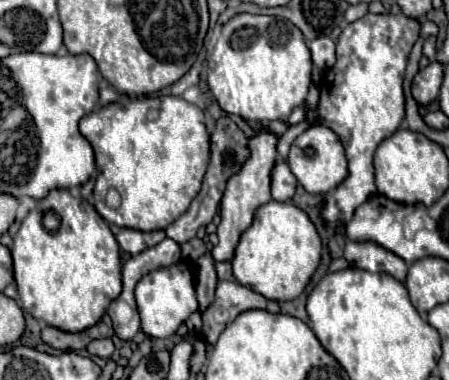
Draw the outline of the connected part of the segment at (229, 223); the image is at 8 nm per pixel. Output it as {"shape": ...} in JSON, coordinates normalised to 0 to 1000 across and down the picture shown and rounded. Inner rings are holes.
{"shape":[[[579,337],[566,358],[552,363],[552,374],[557,374],[557,416],[548,421],[548,437],[539,437],[539,447],[530,458],[521,458],[521,468],[512,468],[512,479],[503,484],[503,511],[494,516],[494,532],[490,532],[490,579],[494,579],[486,589],[490,637],[486,637],[486,647],[472,653],[472,674],[481,689],[517,684],[530,626],[557,595],[566,553],[606,526],[601,474],[606,474],[606,447],[615,437],[615,416],[619,416],[619,400],[615,400],[619,358],[610,347],[601,347],[597,337]]]}

